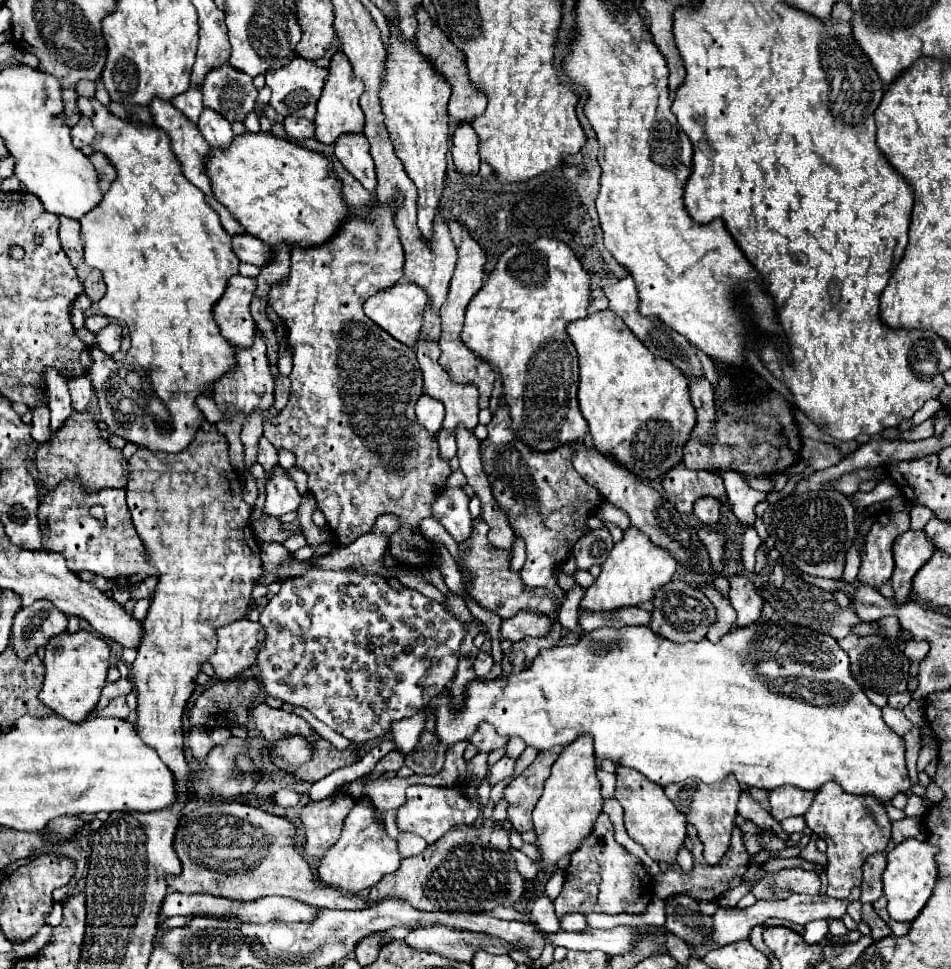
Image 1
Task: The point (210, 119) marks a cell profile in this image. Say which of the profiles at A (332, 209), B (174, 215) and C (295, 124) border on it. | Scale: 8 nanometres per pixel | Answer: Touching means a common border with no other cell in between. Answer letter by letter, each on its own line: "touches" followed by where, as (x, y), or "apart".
A: touches (226, 147)
B: apart
C: apart

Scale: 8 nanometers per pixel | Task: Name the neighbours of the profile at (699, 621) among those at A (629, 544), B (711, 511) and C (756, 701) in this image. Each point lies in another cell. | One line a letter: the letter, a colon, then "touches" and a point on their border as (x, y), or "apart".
A: touches (660, 587)
B: apart
C: touches (674, 641)

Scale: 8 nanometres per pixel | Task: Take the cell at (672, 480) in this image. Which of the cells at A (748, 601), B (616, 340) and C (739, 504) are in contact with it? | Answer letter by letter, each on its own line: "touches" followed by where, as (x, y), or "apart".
A: apart
B: touches (669, 470)
C: touches (722, 481)

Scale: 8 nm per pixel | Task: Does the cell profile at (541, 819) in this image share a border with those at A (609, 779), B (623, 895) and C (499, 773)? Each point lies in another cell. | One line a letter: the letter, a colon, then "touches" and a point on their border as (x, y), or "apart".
A: touches (599, 782)
B: touches (586, 837)
C: apart

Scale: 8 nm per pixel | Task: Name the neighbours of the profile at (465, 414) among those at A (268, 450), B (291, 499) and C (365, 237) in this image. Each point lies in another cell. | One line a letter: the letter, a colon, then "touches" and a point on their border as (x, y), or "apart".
A: apart
B: apart
C: touches (419, 368)

